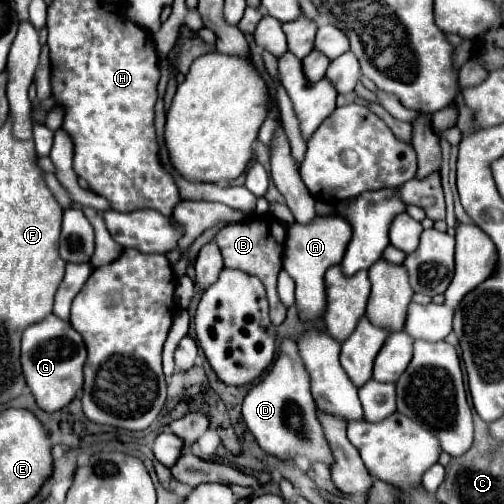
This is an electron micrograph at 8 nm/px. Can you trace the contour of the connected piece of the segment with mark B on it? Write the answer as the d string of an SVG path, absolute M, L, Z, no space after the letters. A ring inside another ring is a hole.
M270 213L258 215L248 223L240 225L226 225L222 227L216 237L214 237L222 257L224 257L224 267L228 269L240 269L248 275L256 275L264 285L268 293L268 303L270 303L270 319L274 325L280 325L286 317L286 307L278 299L276 293L276 277L282 269L282 253L284 253L284 241L286 241L286 227Z

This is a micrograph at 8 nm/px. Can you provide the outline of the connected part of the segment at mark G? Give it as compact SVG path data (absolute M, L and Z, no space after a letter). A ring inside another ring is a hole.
M54 313L38 323L32 323L22 333L22 375L36 399L36 405L46 413L60 411L82 389L84 361L86 345L82 335L76 333L70 321L64 321Z

